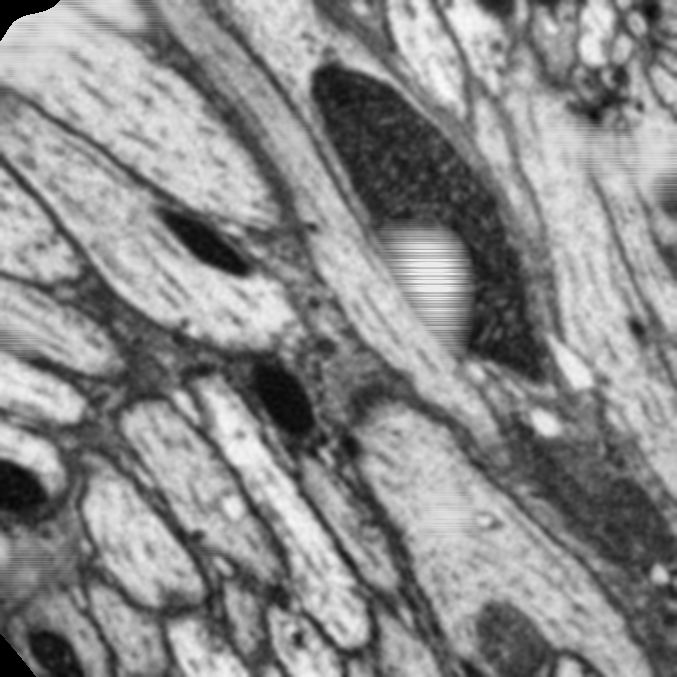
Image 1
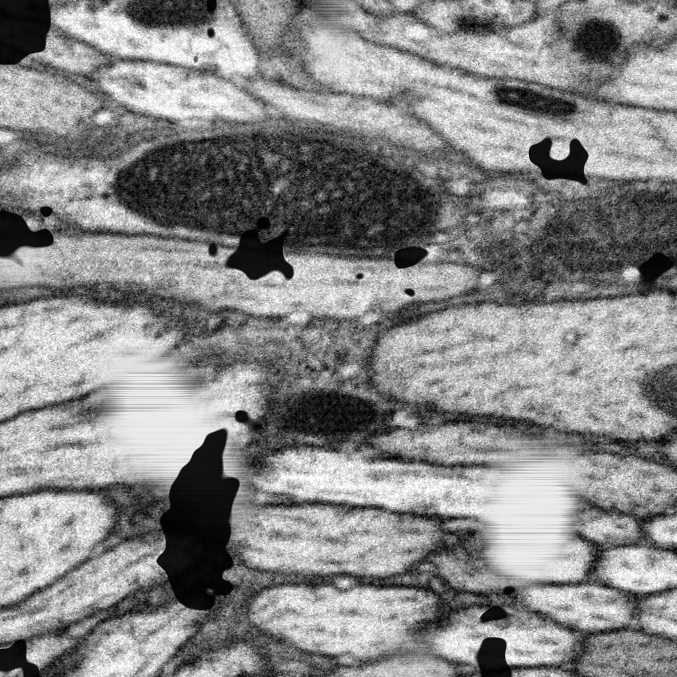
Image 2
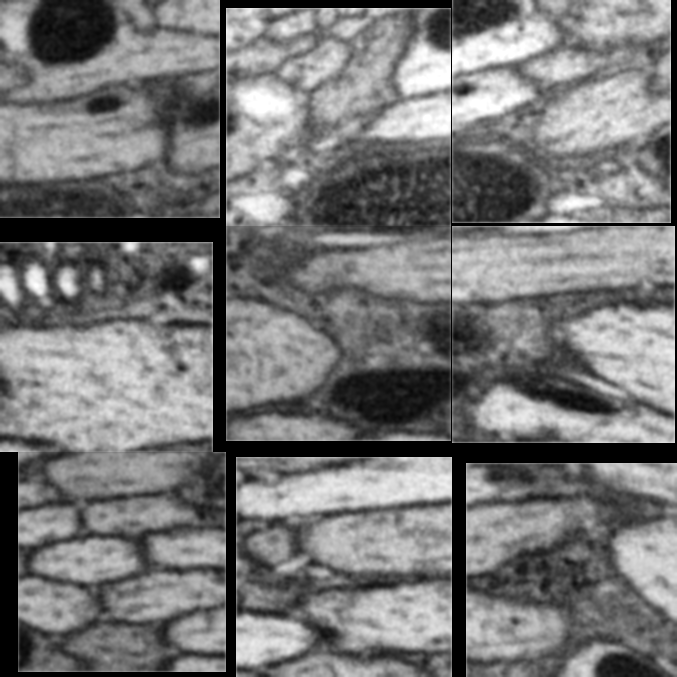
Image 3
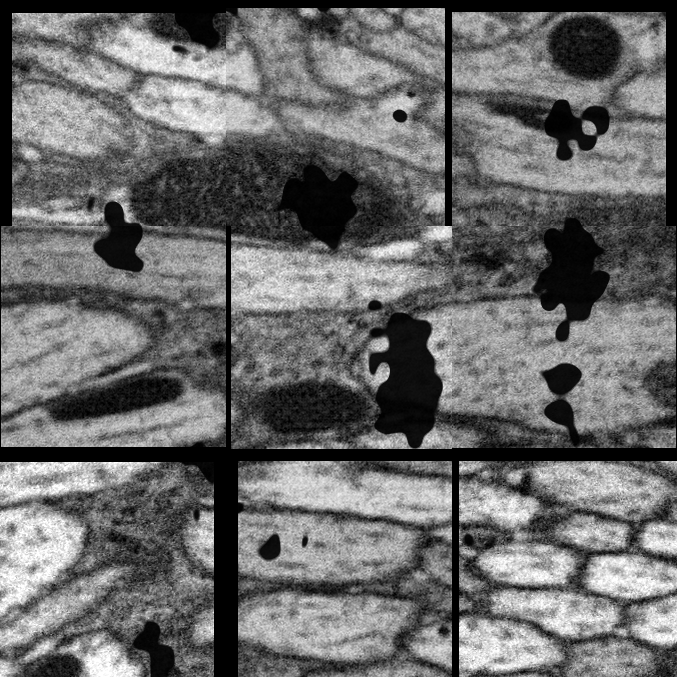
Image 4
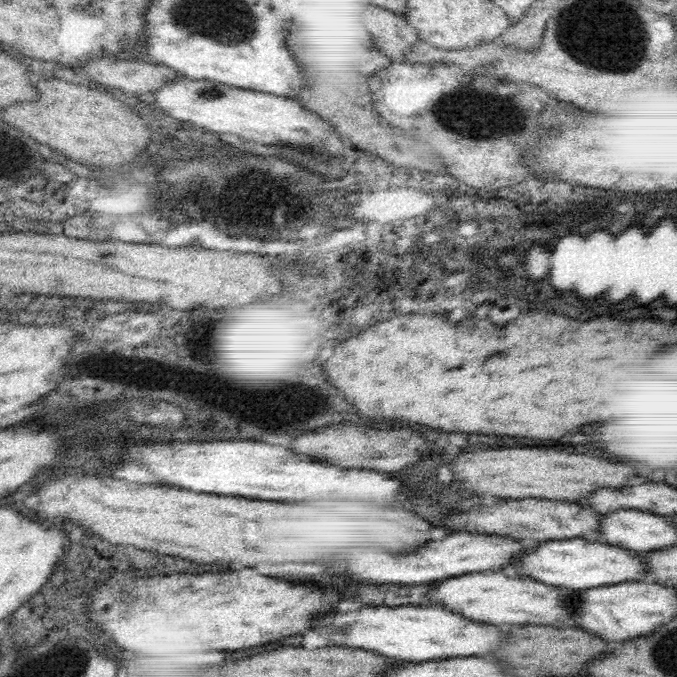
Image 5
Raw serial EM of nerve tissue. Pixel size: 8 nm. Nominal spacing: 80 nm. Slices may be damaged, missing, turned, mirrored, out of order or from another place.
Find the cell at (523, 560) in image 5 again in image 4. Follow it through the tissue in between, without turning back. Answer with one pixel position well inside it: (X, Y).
(622, 576)

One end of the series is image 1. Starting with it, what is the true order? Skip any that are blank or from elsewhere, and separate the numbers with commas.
1, 2, 4, 3, 5

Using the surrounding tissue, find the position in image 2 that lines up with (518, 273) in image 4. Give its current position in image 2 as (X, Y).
(519, 277)

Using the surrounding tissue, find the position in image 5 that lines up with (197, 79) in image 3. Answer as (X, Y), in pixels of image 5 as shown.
(473, 87)

